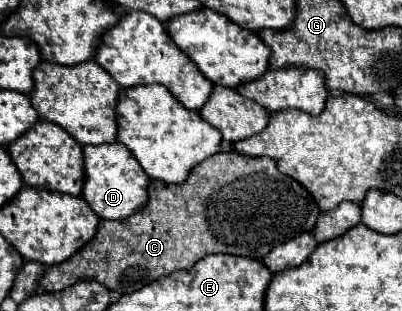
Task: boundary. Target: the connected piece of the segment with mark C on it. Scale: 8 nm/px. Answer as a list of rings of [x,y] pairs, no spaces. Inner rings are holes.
[[[236,151],[216,153],[196,165],[182,185],[168,185],[164,181],[152,181],[148,189],[148,203],[142,211],[134,213],[124,221],[106,221],[98,225],[96,237],[86,243],[76,255],[60,265],[46,267],[46,273],[40,285],[46,291],[62,291],[78,281],[98,281],[110,291],[120,295],[138,291],[158,277],[172,275],[174,271],[192,269],[196,261],[214,253],[242,255],[256,261],[262,261],[272,247],[294,239],[296,235],[308,233],[314,229],[318,215],[322,213],[318,203],[312,199],[308,189],[296,179],[282,175],[270,157],[246,157]]]

